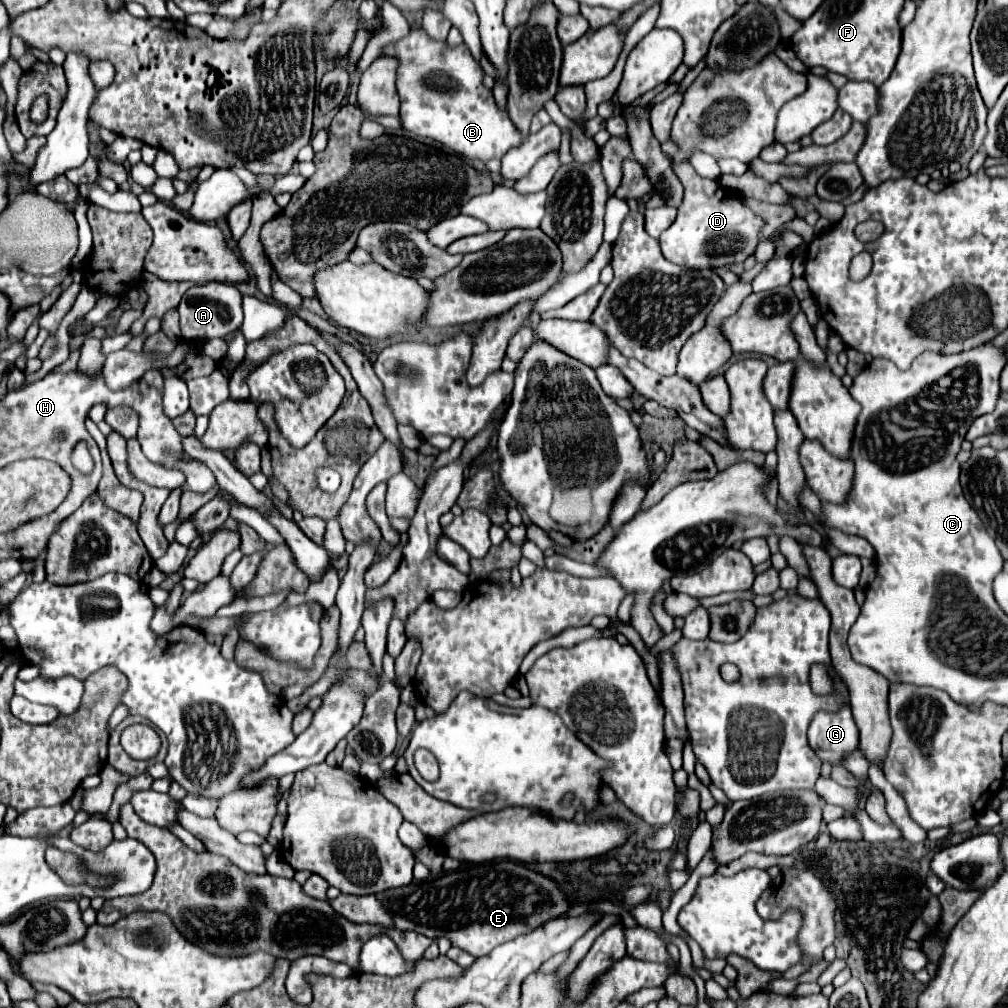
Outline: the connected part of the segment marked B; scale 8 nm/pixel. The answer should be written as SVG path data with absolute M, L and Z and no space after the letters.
M421 22L409 24L409 34L389 42L383 46L381 56L395 58L399 62L397 66L397 92L401 98L401 126L407 134L415 138L431 138L439 142L443 148L449 148L451 152L459 156L467 156L469 160L483 160L485 164L491 158L503 158L507 150L519 146L523 136L515 130L513 122L509 120L505 110L499 110L493 102L491 90L483 90L483 82L479 74L479 66L475 66L475 60L471 60L471 52L467 46L449 46L445 40L431 38Z

